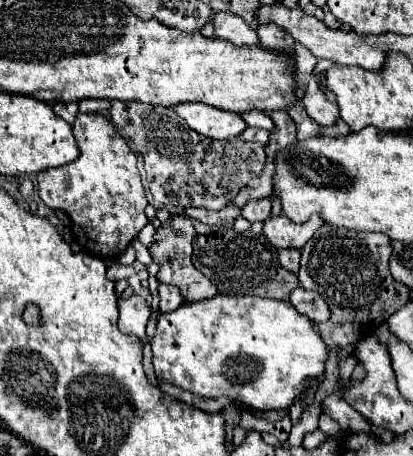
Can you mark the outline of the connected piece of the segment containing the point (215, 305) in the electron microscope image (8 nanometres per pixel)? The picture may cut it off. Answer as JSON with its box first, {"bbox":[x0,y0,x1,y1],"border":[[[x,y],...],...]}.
{"bbox":[151,296,327,410],"border":[[[213,296],[193,304],[181,304],[177,310],[161,314],[157,332],[151,342],[155,376],[183,390],[197,392],[203,398],[227,396],[243,402],[253,410],[283,410],[303,392],[305,378],[313,380],[323,374],[327,346],[313,330],[313,324],[299,314],[289,302],[259,296]]]}

